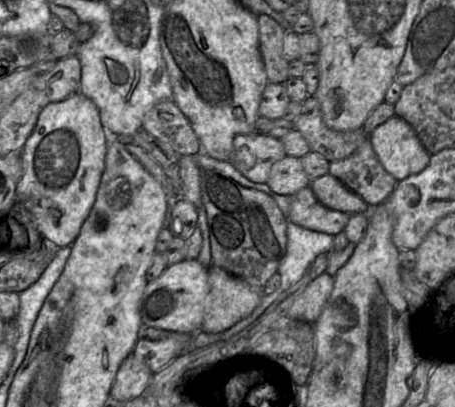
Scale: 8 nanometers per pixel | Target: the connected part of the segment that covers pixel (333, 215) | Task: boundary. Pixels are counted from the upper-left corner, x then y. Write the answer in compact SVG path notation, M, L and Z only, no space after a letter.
M310 186L291 196L288 220L303 228L336 236L344 231L351 214L322 205Z

